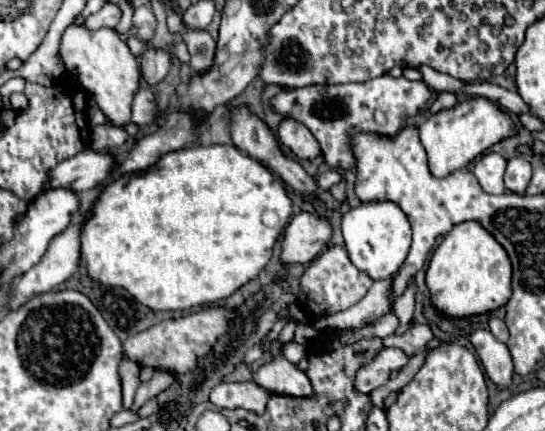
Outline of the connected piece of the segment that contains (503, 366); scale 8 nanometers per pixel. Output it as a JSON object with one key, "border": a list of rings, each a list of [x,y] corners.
{"border":[[[475,330],[469,336],[469,340],[475,346],[479,360],[485,368],[485,374],[491,378],[491,382],[499,390],[505,390],[507,386],[511,386],[513,362],[511,362],[511,354],[509,354],[507,346],[497,342],[489,330]]]}

